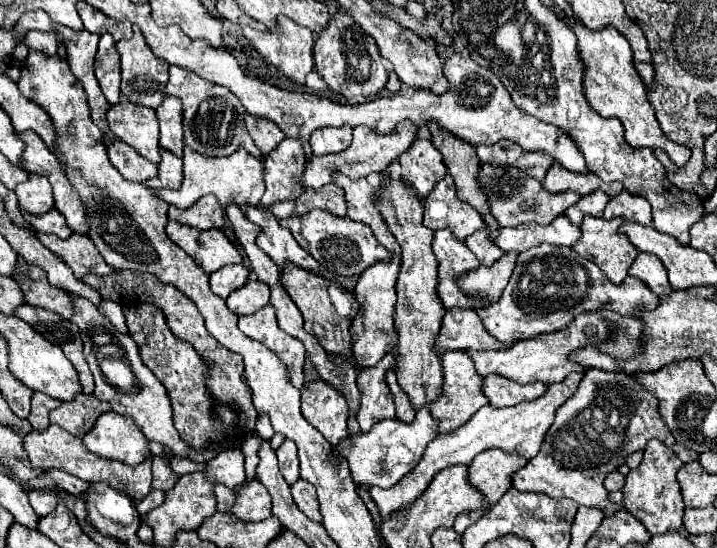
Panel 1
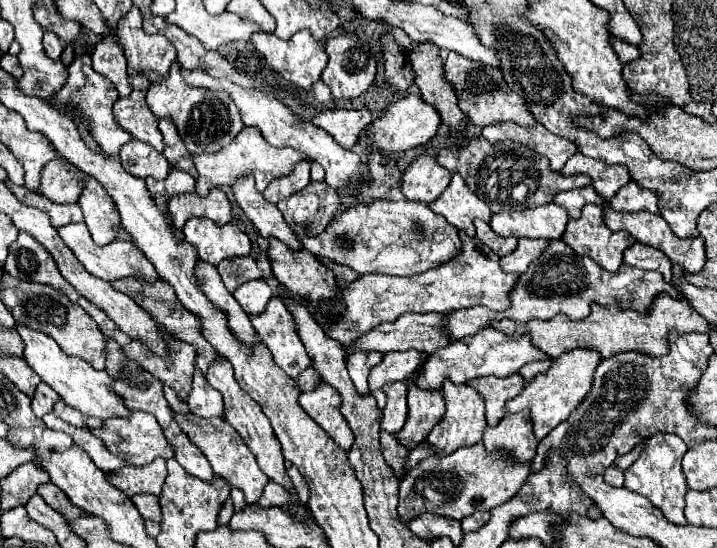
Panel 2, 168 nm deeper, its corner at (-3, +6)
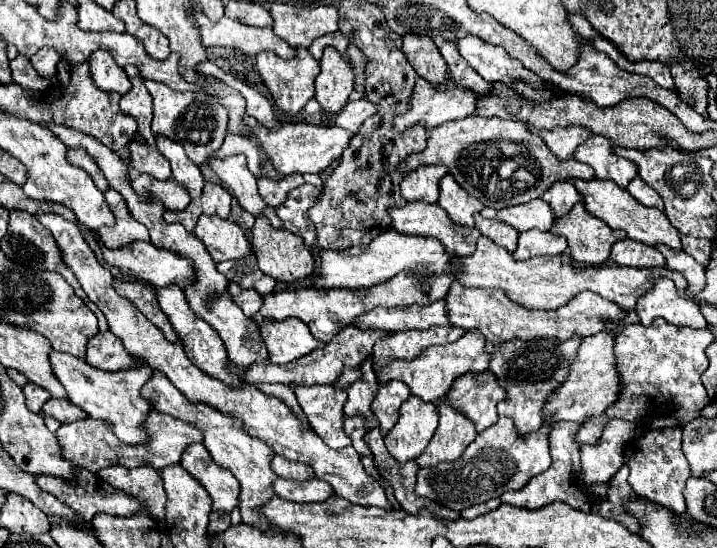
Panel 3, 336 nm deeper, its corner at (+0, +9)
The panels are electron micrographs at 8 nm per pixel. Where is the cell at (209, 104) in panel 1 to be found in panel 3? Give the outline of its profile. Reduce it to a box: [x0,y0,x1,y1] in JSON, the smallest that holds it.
[145,80,227,166]

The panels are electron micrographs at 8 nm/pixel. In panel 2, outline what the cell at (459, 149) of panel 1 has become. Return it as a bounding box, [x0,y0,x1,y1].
[410,43,466,133]

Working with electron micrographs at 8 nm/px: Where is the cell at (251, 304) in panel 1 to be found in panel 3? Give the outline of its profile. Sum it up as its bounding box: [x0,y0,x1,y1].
[227,282,261,316]

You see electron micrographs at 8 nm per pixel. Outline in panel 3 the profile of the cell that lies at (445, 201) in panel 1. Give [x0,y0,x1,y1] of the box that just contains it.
[439,174,483,226]

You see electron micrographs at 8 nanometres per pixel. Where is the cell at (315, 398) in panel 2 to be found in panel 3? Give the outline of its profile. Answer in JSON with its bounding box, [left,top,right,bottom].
[293,386,351,448]

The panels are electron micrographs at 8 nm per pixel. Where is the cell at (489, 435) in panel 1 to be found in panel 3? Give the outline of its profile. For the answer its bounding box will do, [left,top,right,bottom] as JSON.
[543,332,621,422]

